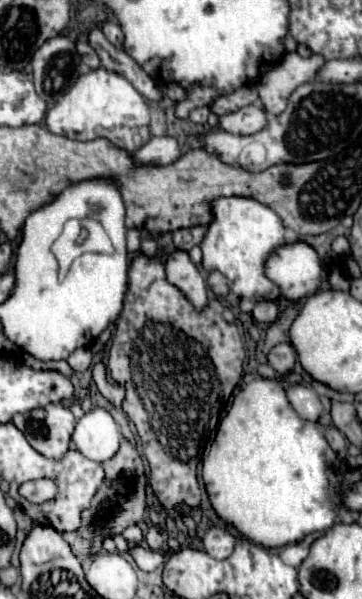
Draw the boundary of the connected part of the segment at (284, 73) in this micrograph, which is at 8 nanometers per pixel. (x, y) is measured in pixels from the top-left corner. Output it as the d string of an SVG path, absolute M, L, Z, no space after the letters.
M286 53L282 63L266 71L256 83L258 99L262 101L266 113L272 115L282 113L286 109L286 101L290 93L298 85L314 81L322 65L324 65L324 57L320 55L312 55L310 59L304 59L298 53Z

